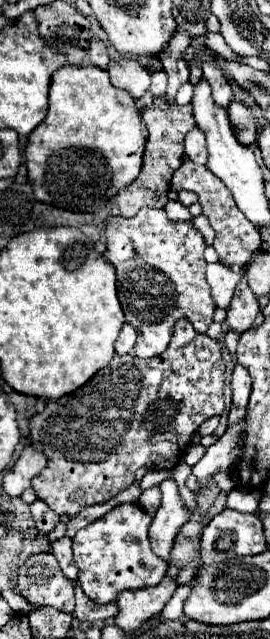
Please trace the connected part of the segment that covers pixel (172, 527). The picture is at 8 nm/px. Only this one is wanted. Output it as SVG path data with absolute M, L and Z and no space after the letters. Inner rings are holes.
M174 479L162 481L160 491L162 491L162 505L152 519L152 529L148 535L150 535L152 551L168 563L176 535L182 529L182 525L190 519L192 511L186 509Z

